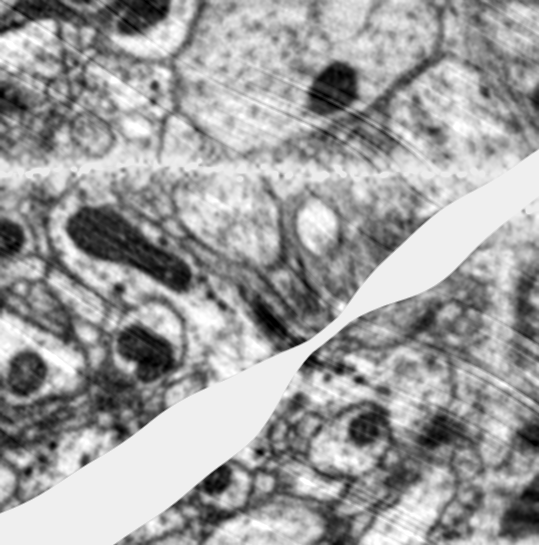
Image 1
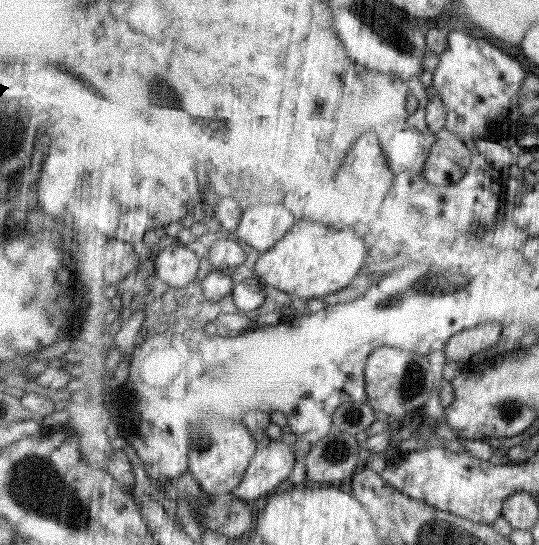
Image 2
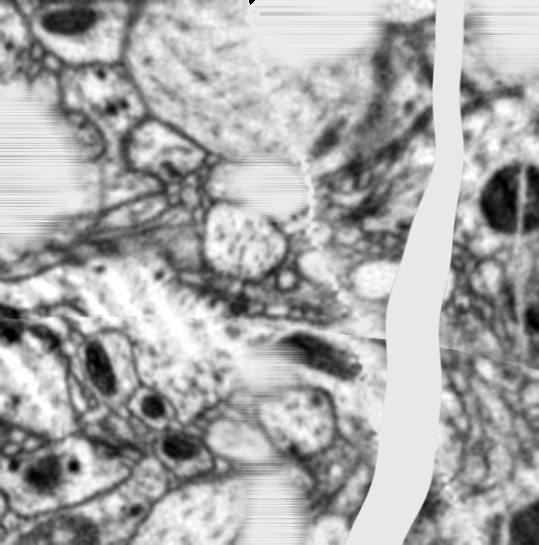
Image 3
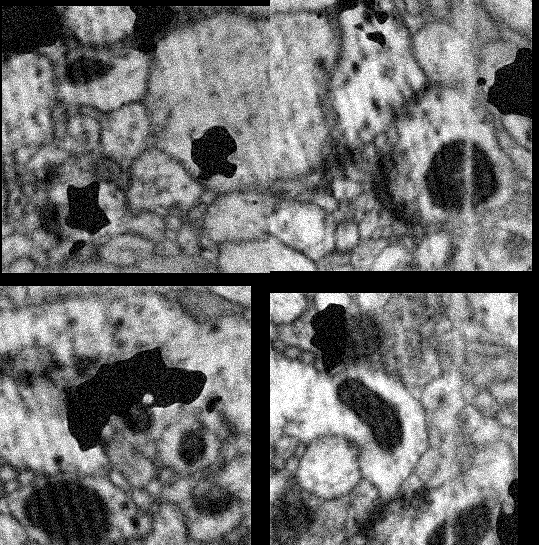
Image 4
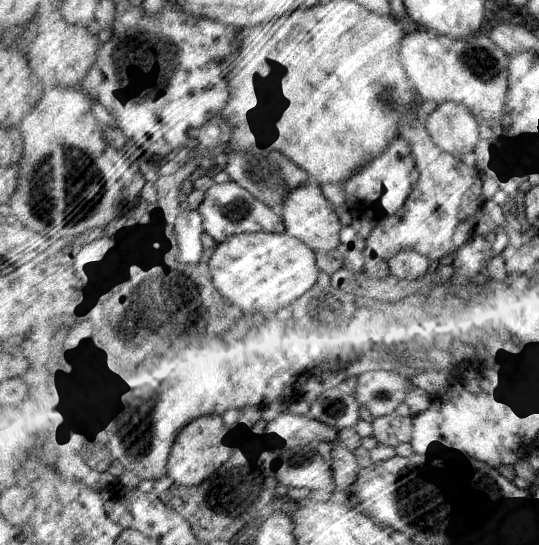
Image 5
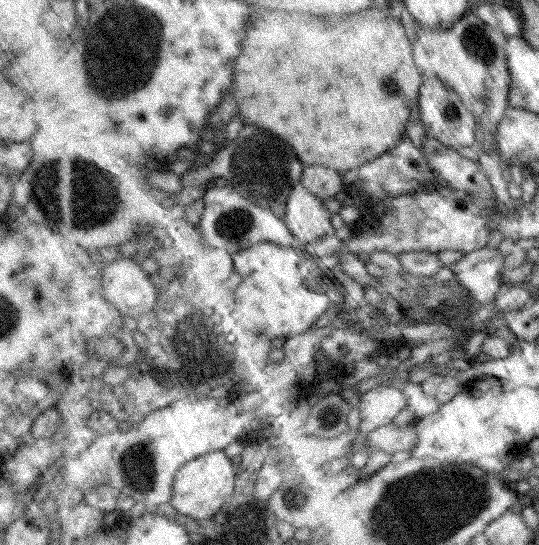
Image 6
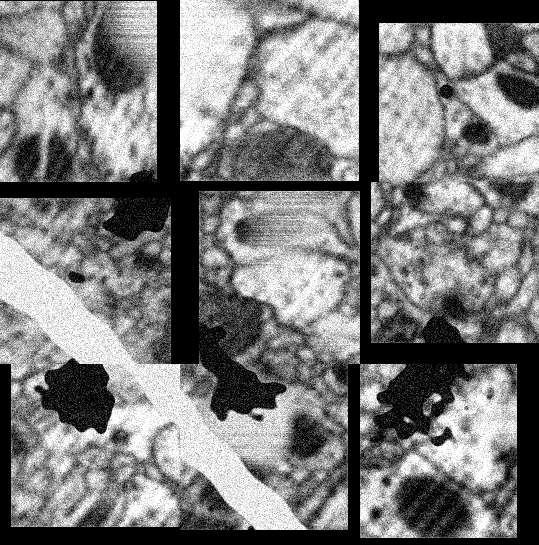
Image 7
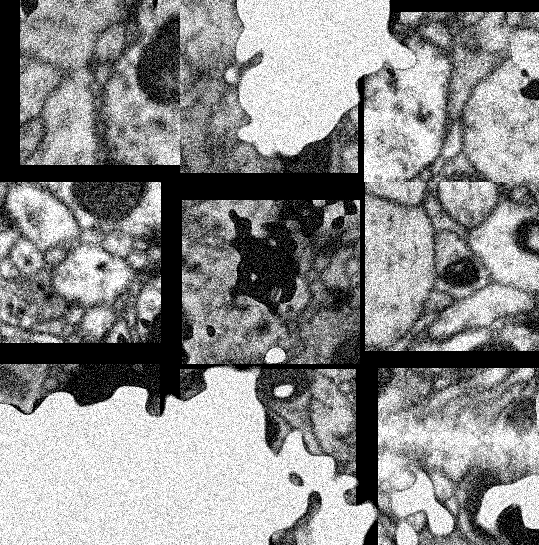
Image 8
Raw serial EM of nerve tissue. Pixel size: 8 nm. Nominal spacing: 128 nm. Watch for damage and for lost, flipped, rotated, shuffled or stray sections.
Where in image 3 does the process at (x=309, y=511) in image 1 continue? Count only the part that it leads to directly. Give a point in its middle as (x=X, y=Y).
(x=186, y=528)

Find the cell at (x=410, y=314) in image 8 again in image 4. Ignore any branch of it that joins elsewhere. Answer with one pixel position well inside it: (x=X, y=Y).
(x=239, y=104)

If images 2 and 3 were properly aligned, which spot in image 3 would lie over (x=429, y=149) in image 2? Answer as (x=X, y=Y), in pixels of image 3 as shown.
(x=94, y=119)

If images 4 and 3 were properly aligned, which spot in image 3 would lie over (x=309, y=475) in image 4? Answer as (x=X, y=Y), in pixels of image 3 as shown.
(x=274, y=434)

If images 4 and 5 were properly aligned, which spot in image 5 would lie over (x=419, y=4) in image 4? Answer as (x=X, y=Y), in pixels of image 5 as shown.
(x=99, y=10)

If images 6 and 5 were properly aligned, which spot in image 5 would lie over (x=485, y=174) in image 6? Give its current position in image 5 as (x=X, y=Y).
(x=474, y=180)

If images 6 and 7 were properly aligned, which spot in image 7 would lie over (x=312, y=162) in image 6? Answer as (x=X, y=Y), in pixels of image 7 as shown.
(x=343, y=157)

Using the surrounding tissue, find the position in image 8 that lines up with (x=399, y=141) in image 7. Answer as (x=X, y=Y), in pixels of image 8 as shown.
(x=378, y=290)

